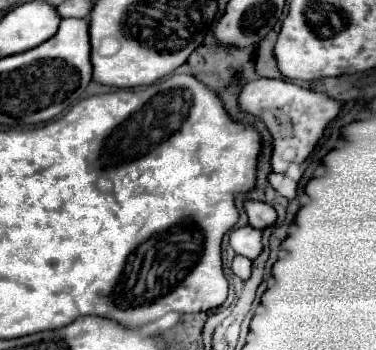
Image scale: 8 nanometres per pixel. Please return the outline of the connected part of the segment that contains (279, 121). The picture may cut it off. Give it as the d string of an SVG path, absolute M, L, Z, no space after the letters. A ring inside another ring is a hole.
M257 78L247 82L241 88L237 104L243 112L257 116L271 132L273 138L271 168L279 174L285 172L293 162L295 164L305 162L305 158L311 154L311 150L323 136L325 126L339 114L341 108L337 100L327 98L325 94L299 88L285 80L267 80L267 78Z

